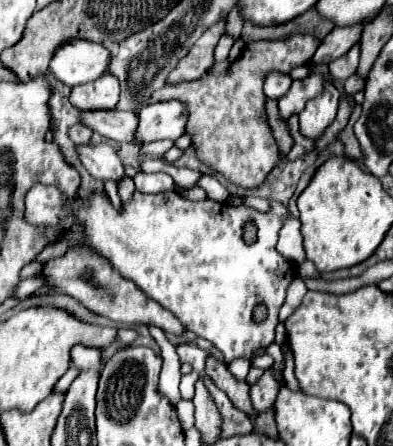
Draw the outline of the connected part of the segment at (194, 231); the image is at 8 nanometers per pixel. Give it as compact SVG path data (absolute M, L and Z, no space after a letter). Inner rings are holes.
M33 184L25 196L25 222L37 228L55 228L57 240L63 238L75 224L83 226L83 238L73 244L71 248L85 246L105 258L123 278L135 282L147 296L159 300L163 308L171 310L183 324L195 332L199 338L209 340L217 350L221 350L225 362L231 362L239 356L249 358L257 348L267 348L275 340L275 326L277 314L285 300L285 290L293 278L293 266L285 260L277 250L277 234L283 226L285 216L289 214L283 204L271 202L271 210L267 214L257 212L249 206L231 206L227 202L203 200L193 202L179 196L173 190L157 192L157 194L143 194L135 192L129 202L121 204L117 210L105 192L93 192L87 200L85 198L67 198L57 186ZM247 222L253 222L257 228L255 242L245 242L243 228ZM263 304L267 308L267 316L263 322L255 322L253 310L255 306Z

